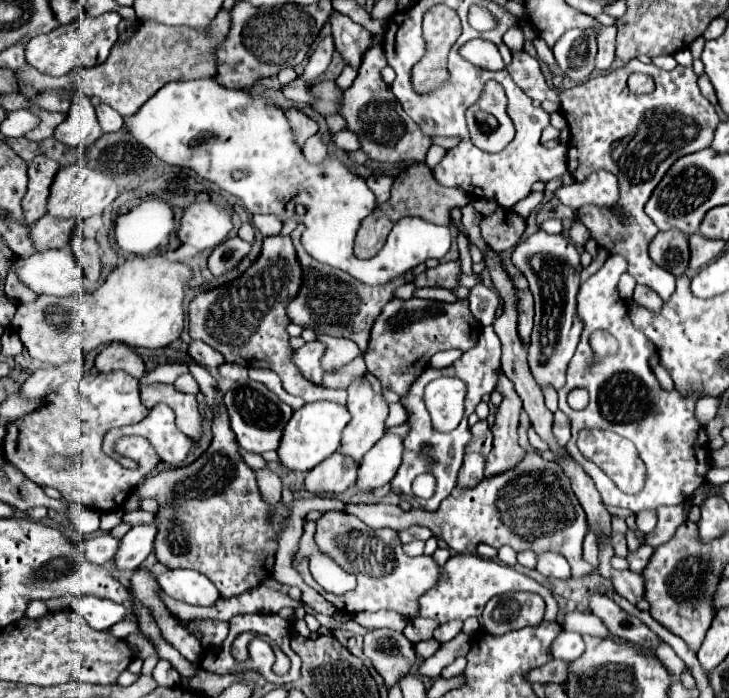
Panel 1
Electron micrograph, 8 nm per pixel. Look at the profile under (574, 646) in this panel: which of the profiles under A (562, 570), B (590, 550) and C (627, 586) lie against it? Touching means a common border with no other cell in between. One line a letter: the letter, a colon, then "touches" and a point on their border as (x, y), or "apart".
A: apart
B: apart
C: apart

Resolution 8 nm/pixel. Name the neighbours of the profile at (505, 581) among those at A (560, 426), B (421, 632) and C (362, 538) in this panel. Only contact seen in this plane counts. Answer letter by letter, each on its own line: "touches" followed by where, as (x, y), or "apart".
A: apart
B: touches (431, 618)
C: touches (430, 589)

